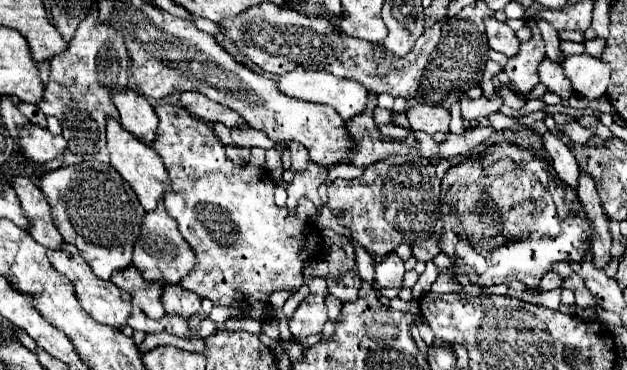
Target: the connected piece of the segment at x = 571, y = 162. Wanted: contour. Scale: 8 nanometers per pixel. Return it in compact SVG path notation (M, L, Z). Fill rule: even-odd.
M542 121L534 123L532 129L542 137L544 149L548 151L548 157L550 157L550 161L552 161L552 167L554 167L556 177L558 177L566 187L570 187L570 189L576 191L576 181L578 181L578 177L580 177L580 169L578 169L578 165L576 165L574 155L570 153L570 147L564 145L558 137L554 137Z

